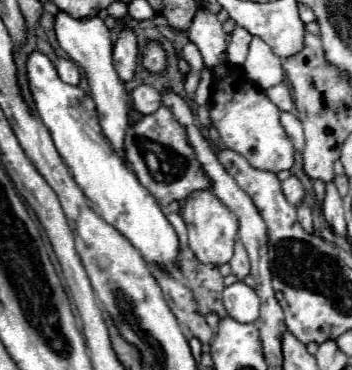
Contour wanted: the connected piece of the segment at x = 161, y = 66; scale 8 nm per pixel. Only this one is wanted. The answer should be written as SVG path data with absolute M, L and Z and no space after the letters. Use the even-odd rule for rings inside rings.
M148 43L146 51L144 51L144 59L142 59L144 67L152 73L160 73L166 69L166 53L160 47L160 43Z

